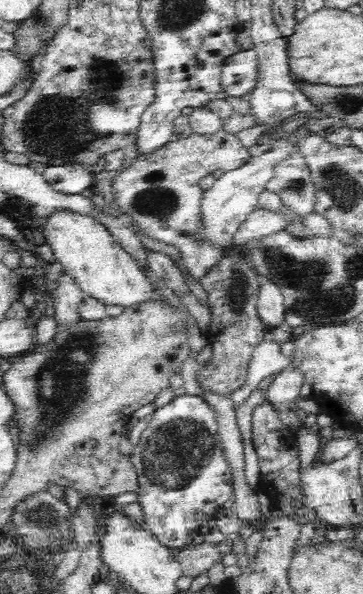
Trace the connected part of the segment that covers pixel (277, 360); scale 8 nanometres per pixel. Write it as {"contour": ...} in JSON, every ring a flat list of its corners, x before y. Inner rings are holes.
{"contour":[[269,340,258,343,252,352,244,385,231,394,237,408,250,397,252,391,259,388,259,383,264,381,266,377,278,376,292,368,290,359,286,359,285,355,282,354,279,343]]}

